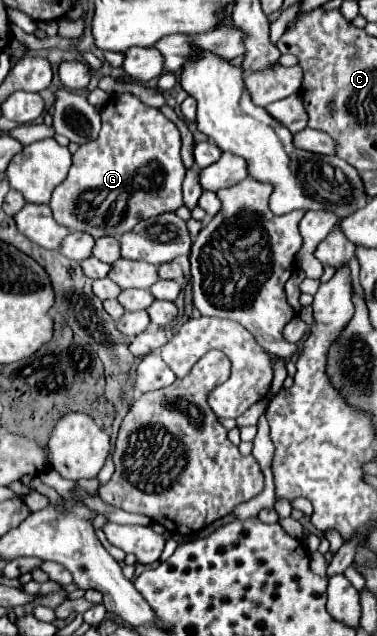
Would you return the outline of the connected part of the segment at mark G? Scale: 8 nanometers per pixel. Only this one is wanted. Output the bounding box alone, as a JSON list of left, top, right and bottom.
[50,93,186,237]

